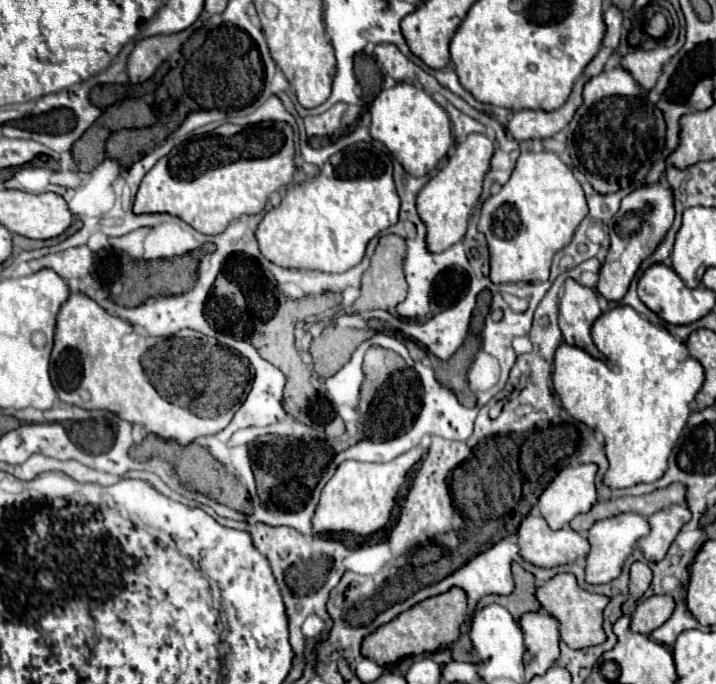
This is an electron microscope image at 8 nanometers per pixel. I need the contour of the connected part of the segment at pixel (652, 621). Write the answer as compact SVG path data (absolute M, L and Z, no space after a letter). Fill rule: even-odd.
M667 594L663 596L651 596L647 600L643 600L631 620L631 630L649 636L653 630L657 630L661 624L665 624L665 620L669 620L669 616L673 614L675 608L675 600Z

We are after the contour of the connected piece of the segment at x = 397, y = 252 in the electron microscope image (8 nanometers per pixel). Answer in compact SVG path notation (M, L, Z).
M387 234L387 236L381 236L379 238L377 250L375 250L375 254L371 258L371 266L363 274L361 296L351 306L353 312L365 312L365 310L375 310L375 308L389 310L391 314L395 312L395 306L399 302L403 302L405 296L407 296L407 282L405 282L405 274L403 274L405 250L407 250L407 246L405 246L405 240L401 236Z

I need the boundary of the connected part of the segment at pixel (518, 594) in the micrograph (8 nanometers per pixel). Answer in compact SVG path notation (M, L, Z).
M513 562L513 580L515 580L515 590L509 596L489 594L479 600L479 606L497 602L497 604L505 606L513 614L513 618L521 618L527 612L537 612L541 608L541 604L535 598L535 576Z

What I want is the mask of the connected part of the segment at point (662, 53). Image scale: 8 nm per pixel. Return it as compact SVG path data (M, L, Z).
M671 46L671 48L653 48L653 50L631 50L623 60L621 60L621 66L627 68L633 78L645 88L645 90L651 90L661 72L663 72L663 66L677 54L677 46Z

